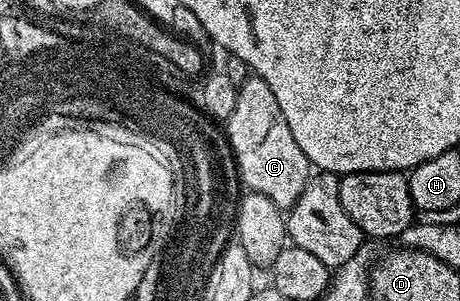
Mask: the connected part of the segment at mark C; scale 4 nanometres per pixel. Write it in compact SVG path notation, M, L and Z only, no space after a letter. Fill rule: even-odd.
M250 74L247 81L237 88L235 113L227 121L227 138L237 162L240 182L254 194L267 197L282 211L293 207L307 185L311 174L309 158L299 149L295 137L291 137L291 125L271 93L271 85L257 75Z

